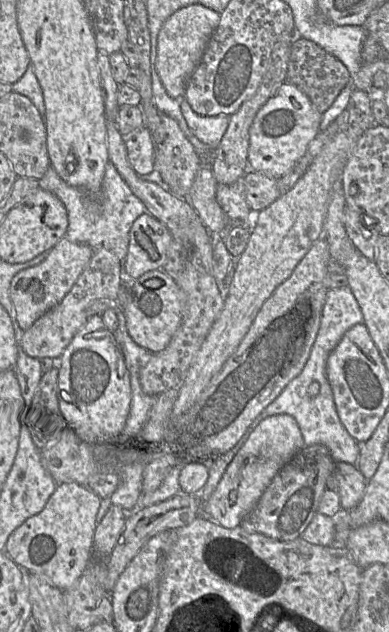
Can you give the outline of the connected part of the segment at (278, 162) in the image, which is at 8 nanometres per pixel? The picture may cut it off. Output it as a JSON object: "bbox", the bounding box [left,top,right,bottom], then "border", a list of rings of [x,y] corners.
{"bbox":[248,82,322,178],"border":[[[284,82],[257,112],[249,128],[248,166],[251,170],[280,178],[305,155],[308,144],[320,131],[322,114],[297,87]]]}

